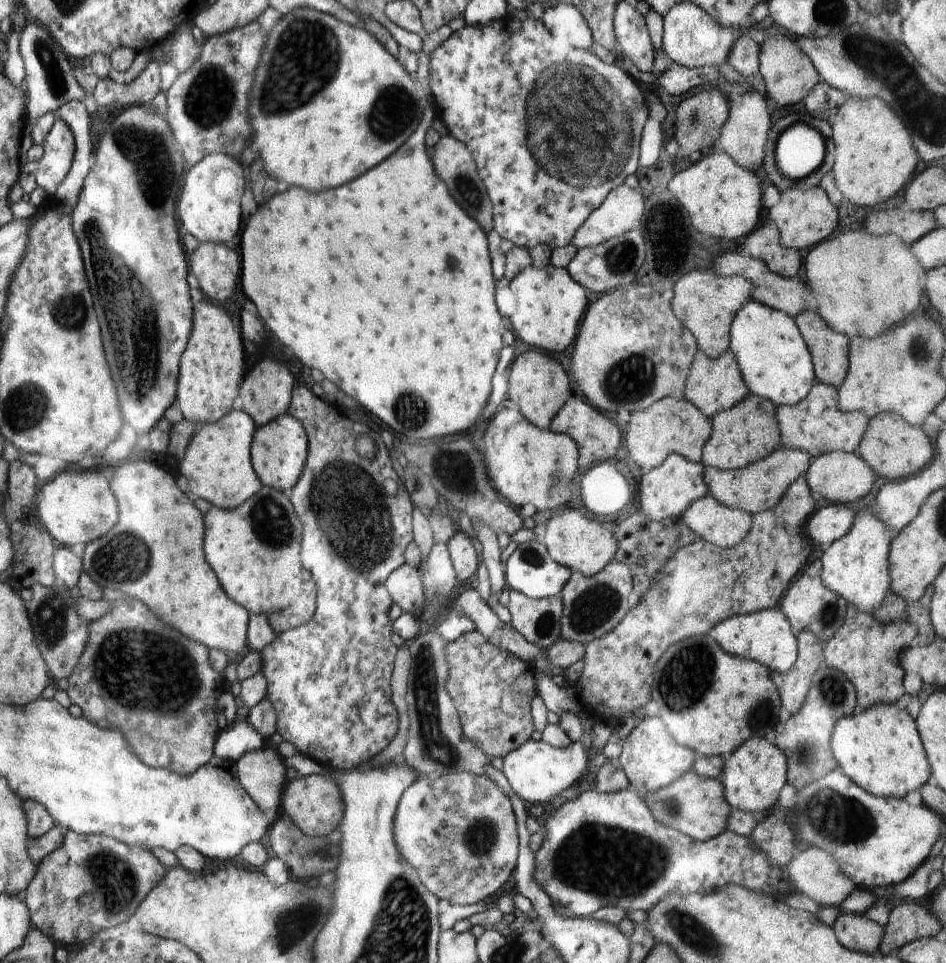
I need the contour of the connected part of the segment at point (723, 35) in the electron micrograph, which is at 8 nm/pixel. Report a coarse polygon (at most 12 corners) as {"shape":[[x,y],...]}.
{"shape":[[692,2],[663,16],[674,63],[726,63],[736,34]]}

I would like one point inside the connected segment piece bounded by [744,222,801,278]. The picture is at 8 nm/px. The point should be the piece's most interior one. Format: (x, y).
(763, 243)

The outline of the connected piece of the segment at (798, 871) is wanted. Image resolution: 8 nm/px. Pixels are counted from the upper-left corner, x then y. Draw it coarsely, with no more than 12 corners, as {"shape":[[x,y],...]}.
{"shape":[[808,847],[788,862],[797,891],[840,907],[860,889],[834,858]]}

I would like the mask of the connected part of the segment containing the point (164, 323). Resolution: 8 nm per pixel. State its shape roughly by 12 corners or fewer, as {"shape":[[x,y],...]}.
{"shape":[[149,106],[72,211],[120,388],[148,433],[192,332],[182,145]]}

